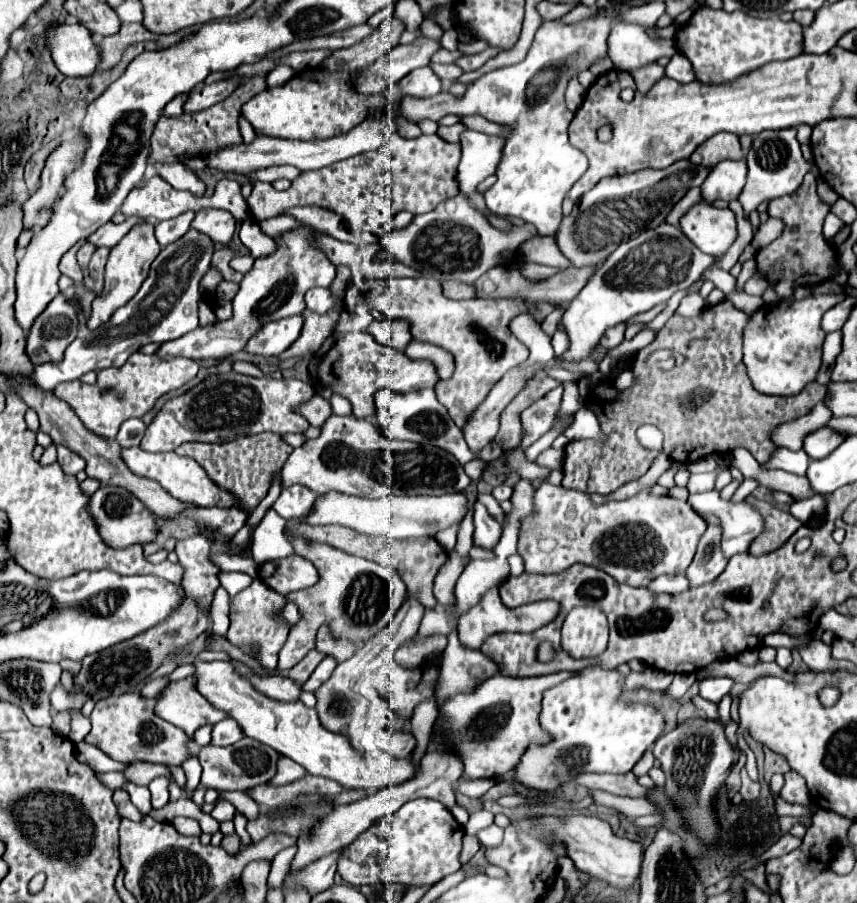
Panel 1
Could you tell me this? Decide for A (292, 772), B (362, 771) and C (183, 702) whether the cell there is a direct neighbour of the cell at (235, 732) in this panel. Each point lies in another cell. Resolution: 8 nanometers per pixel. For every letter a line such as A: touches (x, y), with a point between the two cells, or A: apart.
A: apart
B: touches (238, 724)
C: touches (220, 720)

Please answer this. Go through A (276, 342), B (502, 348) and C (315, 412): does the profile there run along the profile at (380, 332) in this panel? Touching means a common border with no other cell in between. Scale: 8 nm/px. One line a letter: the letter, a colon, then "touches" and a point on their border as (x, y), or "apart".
A: apart
B: touches (402, 319)
C: apart

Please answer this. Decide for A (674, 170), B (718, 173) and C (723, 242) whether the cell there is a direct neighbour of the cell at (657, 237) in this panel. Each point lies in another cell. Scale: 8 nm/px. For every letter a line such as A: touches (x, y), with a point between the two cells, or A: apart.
A: touches (629, 239)
B: apart
C: touches (694, 243)

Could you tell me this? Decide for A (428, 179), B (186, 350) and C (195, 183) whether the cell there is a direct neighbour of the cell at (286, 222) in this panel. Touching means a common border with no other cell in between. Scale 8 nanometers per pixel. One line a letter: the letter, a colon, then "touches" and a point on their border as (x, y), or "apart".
A: touches (272, 217)
B: touches (291, 231)
C: apart

